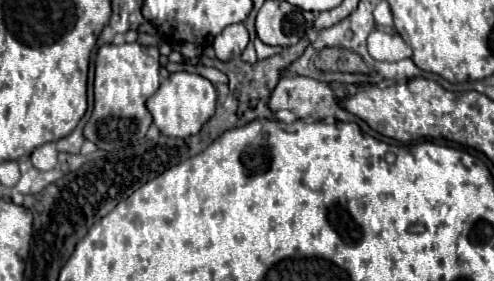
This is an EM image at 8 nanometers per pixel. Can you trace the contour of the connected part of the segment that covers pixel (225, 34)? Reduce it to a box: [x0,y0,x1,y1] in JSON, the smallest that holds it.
[214,24,248,62]

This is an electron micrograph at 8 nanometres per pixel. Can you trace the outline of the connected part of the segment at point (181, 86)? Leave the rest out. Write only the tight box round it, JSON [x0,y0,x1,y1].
[146,72,216,138]

